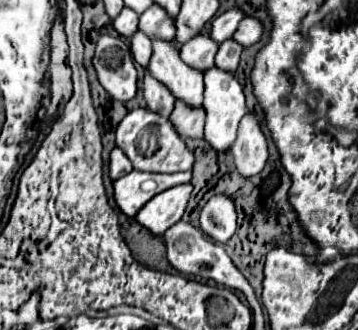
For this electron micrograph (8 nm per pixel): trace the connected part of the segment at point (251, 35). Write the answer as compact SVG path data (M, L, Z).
M244 17L240 21L236 33L234 33L234 39L242 47L250 47L250 45L254 45L254 43L260 41L262 33L264 33L264 25L262 25L260 19L256 19L256 17Z

